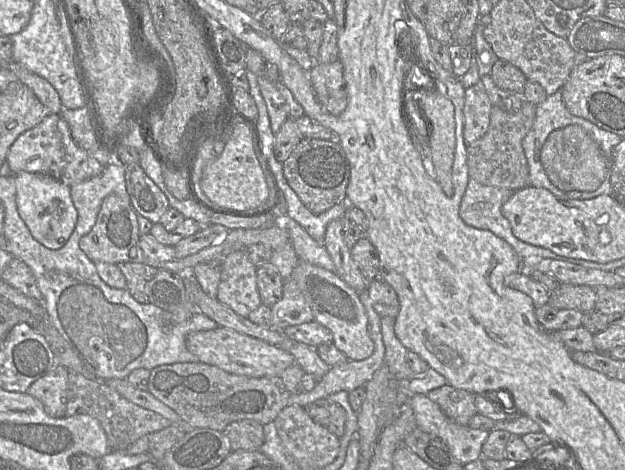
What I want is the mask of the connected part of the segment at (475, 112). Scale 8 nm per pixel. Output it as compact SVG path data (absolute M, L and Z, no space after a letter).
M481 81L466 89L463 133L467 146L482 138L488 130L491 107L491 101Z

